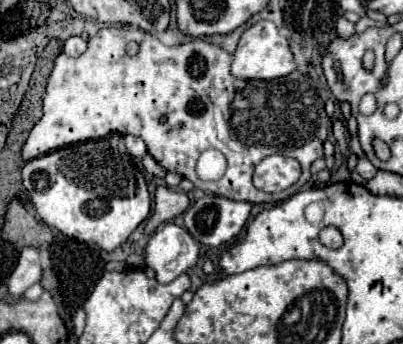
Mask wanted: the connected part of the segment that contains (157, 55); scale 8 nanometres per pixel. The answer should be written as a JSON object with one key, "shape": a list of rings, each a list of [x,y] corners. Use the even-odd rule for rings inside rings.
{"shape":[[[104,26],[100,28],[90,40],[88,40],[88,50],[78,56],[70,58],[66,54],[60,54],[54,60],[54,68],[50,72],[48,84],[46,84],[46,96],[44,96],[44,116],[36,122],[36,126],[30,130],[30,136],[24,144],[22,158],[28,162],[32,158],[44,156],[48,152],[54,152],[62,146],[76,144],[76,142],[86,142],[86,140],[96,140],[104,138],[110,132],[120,132],[120,134],[136,134],[140,136],[146,146],[148,154],[168,172],[178,172],[180,176],[188,178],[192,184],[198,188],[232,198],[232,200],[242,200],[242,202],[252,202],[252,204],[266,204],[266,202],[282,202],[288,196],[300,192],[310,178],[310,166],[314,160],[324,158],[322,154],[322,142],[328,136],[330,130],[330,118],[324,112],[324,102],[316,92],[316,84],[310,76],[304,76],[300,72],[292,72],[284,78],[278,80],[238,80],[230,74],[230,62],[232,56],[206,40],[190,40],[180,46],[164,46],[160,40],[140,28],[118,28],[118,26]],[[126,42],[138,42],[140,52],[130,58],[126,54]],[[220,108],[224,124],[228,124],[230,132],[218,132],[216,128],[216,118],[214,110]],[[166,114],[168,122],[160,124],[160,116]],[[208,148],[220,150],[226,160],[228,168],[226,174],[216,180],[216,182],[202,182],[196,176],[196,162],[200,154]],[[270,154],[284,154],[290,158],[296,158],[302,164],[302,176],[300,180],[290,186],[282,194],[266,194],[252,184],[252,172],[256,164],[270,156]]]}

